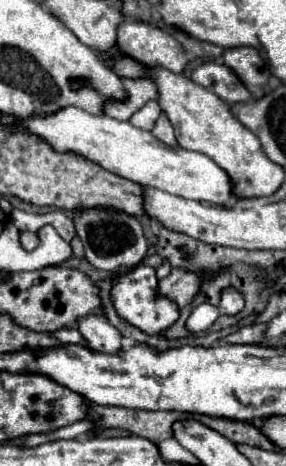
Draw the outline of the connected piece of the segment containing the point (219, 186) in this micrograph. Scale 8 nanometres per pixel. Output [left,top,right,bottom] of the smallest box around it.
[22,107,238,205]

